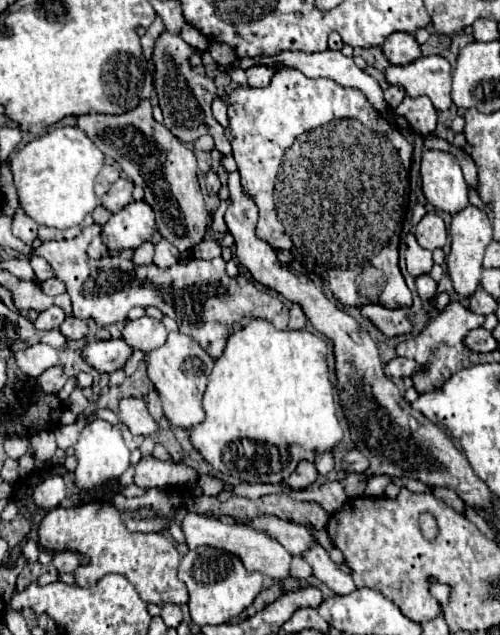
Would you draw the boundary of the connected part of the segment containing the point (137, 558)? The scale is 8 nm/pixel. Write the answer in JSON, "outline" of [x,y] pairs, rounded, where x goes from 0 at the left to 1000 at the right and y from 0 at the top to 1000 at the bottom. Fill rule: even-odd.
{"outline":[[[178,792],[146,802],[110,798],[78,827],[78,855],[102,868],[154,868],[178,877],[178,887],[150,899],[158,924],[182,924],[214,902],[250,906],[290,950],[370,953],[374,924],[354,912],[358,871],[322,839],[258,839],[242,824],[238,805],[222,792]],[[86,827],[86,839],[82,839]]]}

